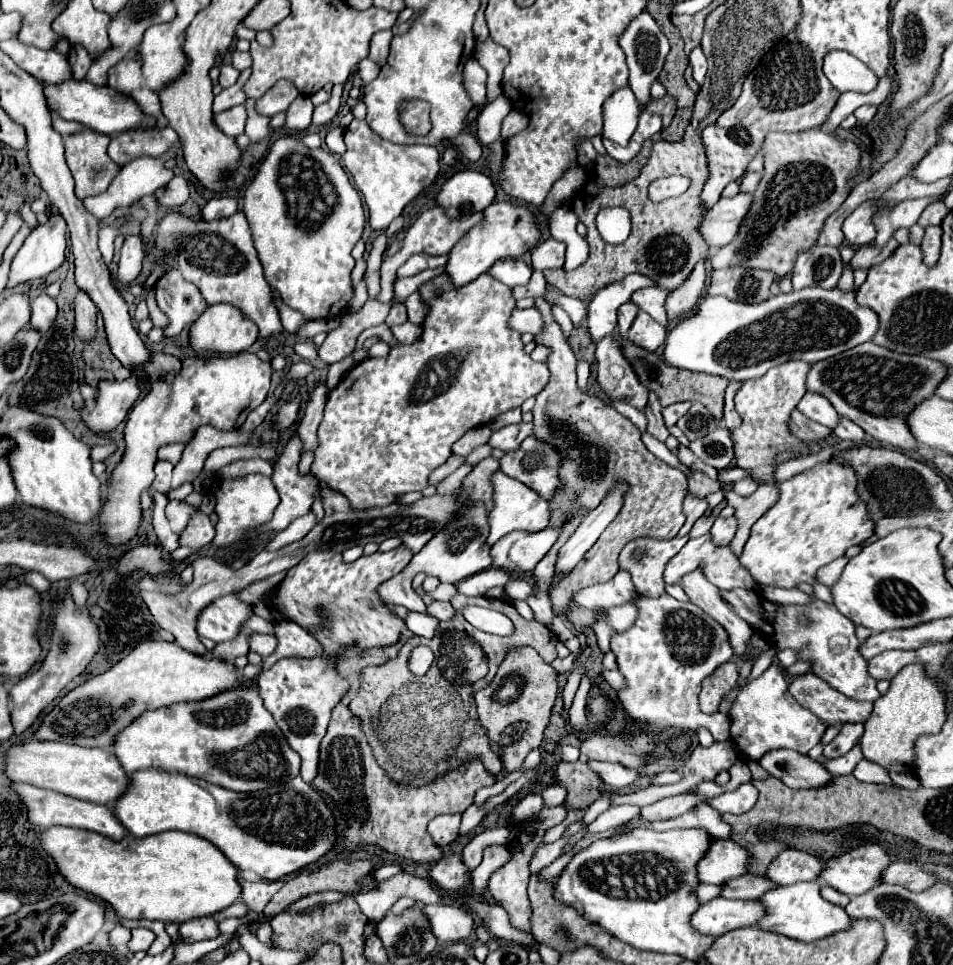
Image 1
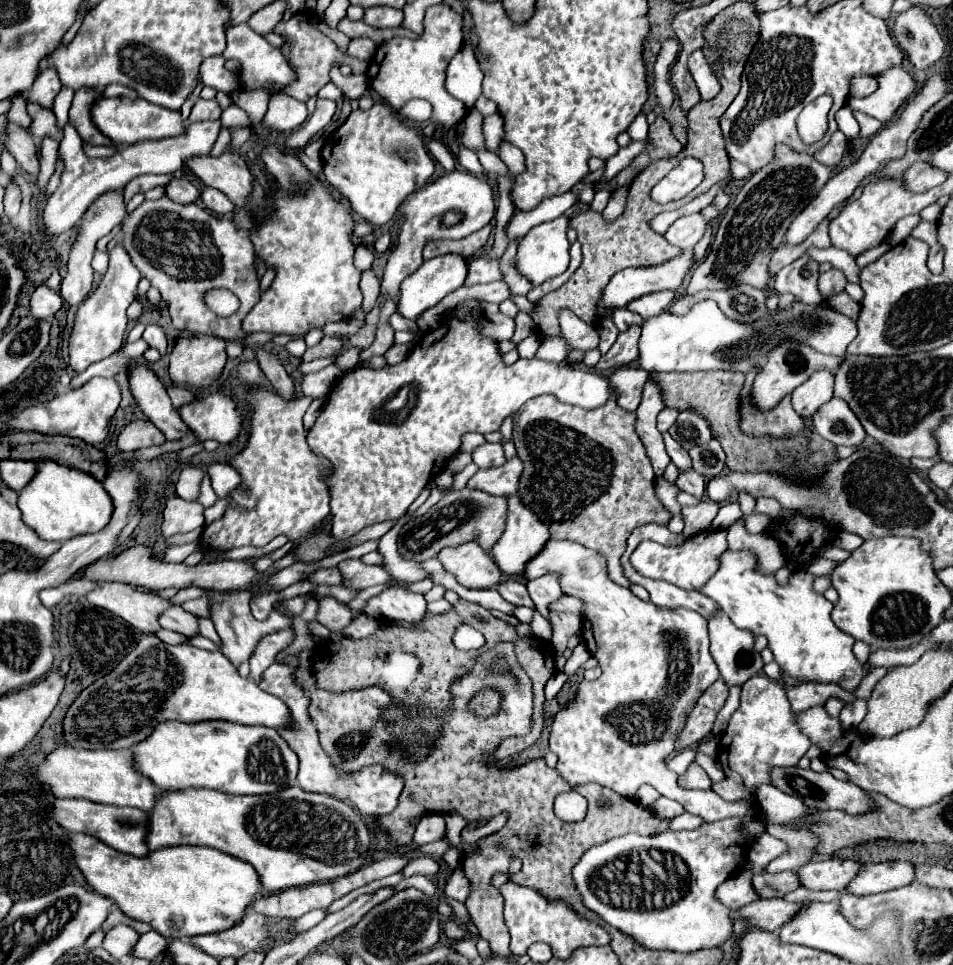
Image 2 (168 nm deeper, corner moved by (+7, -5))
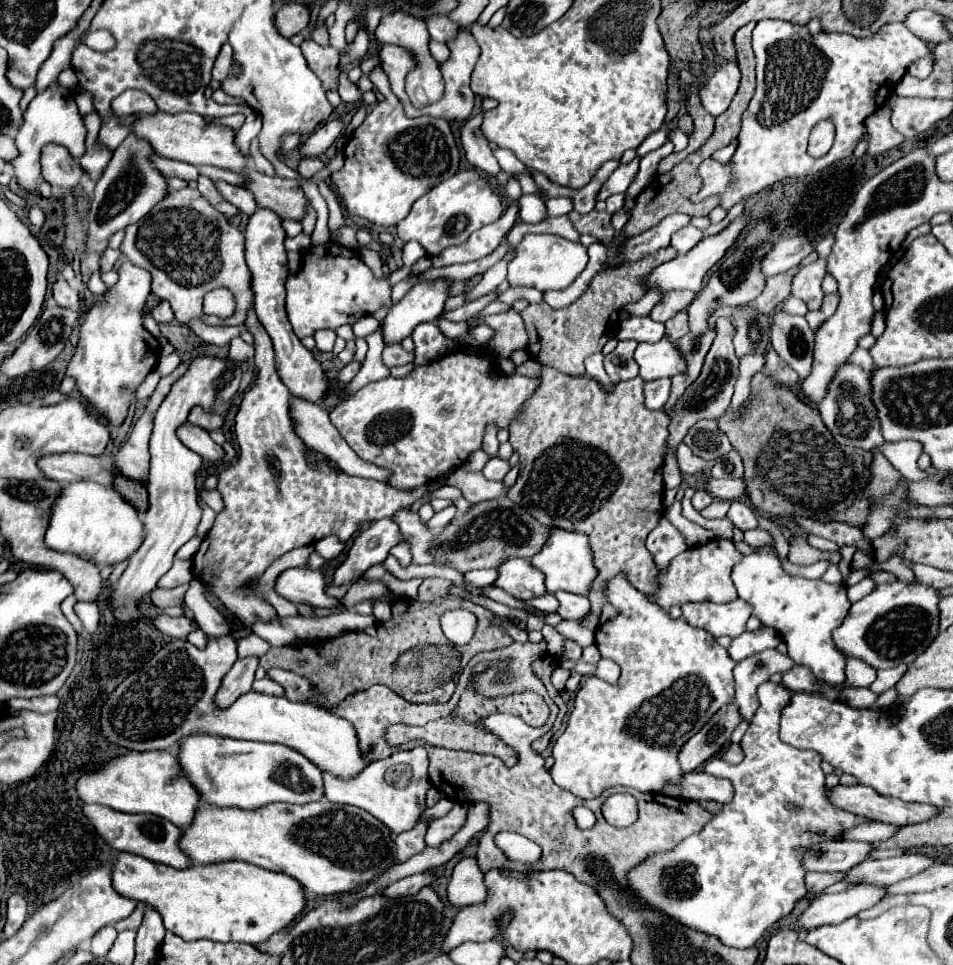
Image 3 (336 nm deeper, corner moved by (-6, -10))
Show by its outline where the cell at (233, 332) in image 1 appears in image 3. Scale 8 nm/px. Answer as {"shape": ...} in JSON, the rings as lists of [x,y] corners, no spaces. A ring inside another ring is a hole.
{"shape":[[[201,355],[189,361],[189,369],[173,383],[173,389],[161,403],[161,407],[155,413],[155,427],[149,441],[149,453],[151,453],[151,469],[149,469],[149,509],[145,513],[145,529],[147,537],[143,545],[133,553],[129,567],[123,571],[121,579],[117,581],[109,601],[113,605],[113,615],[121,619],[123,623],[135,623],[141,615],[141,599],[145,593],[155,589],[157,581],[171,569],[173,555],[177,549],[187,543],[199,525],[201,519],[201,507],[197,499],[197,487],[195,487],[195,473],[201,467],[201,457],[187,449],[179,437],[175,435],[175,429],[187,421],[187,415],[191,407],[201,405],[205,411],[215,413],[227,413],[231,405],[231,397],[237,393],[241,381],[241,369],[231,367],[227,359]]]}

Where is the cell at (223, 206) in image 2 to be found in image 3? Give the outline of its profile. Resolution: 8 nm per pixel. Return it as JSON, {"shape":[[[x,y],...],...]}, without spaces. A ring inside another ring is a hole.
{"shape":[[[217,181],[217,191],[225,197],[225,201],[229,201],[231,205],[235,205],[241,213],[245,215],[251,215],[255,209],[257,209],[257,203],[253,199],[253,195],[243,189],[243,187],[235,187],[235,185],[229,185],[225,181]]]}

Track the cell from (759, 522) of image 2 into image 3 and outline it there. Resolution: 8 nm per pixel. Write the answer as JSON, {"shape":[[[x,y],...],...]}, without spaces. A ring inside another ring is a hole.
{"shape":[[[733,501],[731,509],[727,513],[727,517],[741,529],[741,531],[749,531],[757,527],[757,519],[755,519],[755,511],[749,511],[749,505],[741,503],[741,501]]]}

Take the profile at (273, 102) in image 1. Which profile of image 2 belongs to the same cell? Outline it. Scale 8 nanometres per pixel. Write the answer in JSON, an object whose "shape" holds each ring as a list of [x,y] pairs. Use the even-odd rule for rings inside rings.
{"shape":[[[230,104],[226,110],[222,110],[222,116],[220,116],[220,122],[222,126],[248,126],[250,120],[246,116],[244,110],[240,110],[236,104]]]}

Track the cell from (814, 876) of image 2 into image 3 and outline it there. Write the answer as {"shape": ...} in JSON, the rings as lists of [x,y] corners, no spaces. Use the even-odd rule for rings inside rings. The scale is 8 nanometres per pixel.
{"shape":[[[901,855],[891,859],[865,859],[853,869],[849,869],[843,877],[847,883],[855,885],[893,885],[905,877],[917,875],[929,865],[935,865],[937,861],[925,855]]]}

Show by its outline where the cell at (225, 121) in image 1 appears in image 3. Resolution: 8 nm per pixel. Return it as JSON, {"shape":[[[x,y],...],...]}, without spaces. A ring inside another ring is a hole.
{"shape":[[[81,91],[81,93],[75,97],[75,101],[77,101],[77,107],[79,107],[81,117],[85,117],[87,113],[93,113],[93,99],[91,99],[91,95],[89,95],[87,91]]]}

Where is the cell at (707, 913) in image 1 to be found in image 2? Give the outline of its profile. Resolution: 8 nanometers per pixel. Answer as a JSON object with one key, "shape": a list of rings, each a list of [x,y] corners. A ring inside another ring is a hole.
{"shape":[[[782,898],[774,900],[756,900],[740,910],[732,912],[732,918],[746,918],[748,926],[762,930],[780,930],[786,922],[790,922],[806,904],[804,902],[786,902]]]}

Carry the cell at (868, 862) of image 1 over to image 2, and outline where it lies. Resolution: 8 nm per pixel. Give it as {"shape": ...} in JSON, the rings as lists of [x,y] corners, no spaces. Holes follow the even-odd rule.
{"shape":[[[882,862],[868,864],[852,884],[848,884],[848,892],[856,896],[868,896],[876,892],[886,892],[894,888],[908,886],[916,880],[916,866],[910,862]]]}

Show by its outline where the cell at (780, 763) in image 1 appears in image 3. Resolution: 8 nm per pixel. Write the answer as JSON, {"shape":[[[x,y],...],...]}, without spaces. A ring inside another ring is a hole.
{"shape":[[[835,785],[827,789],[827,797],[831,805],[837,805],[839,809],[845,809],[849,813],[857,813],[857,817],[891,825],[921,823],[937,813],[937,807],[933,805],[905,803],[901,799],[883,797],[875,789],[865,785]]]}

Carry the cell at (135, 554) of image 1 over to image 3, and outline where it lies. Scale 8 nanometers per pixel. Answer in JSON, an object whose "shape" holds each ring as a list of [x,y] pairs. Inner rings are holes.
{"shape":[[[287,569],[275,581],[275,591],[291,603],[307,603],[311,607],[337,607],[337,599],[325,595],[327,581],[321,571]]]}

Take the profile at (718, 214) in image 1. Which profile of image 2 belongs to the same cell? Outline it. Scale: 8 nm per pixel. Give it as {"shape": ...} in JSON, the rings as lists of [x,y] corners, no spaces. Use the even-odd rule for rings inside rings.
{"shape":[[[690,214],[690,216],[682,216],[678,218],[664,234],[664,238],[678,246],[680,250],[692,250],[692,246],[700,240],[700,236],[704,234],[706,228],[706,220],[700,214]]]}

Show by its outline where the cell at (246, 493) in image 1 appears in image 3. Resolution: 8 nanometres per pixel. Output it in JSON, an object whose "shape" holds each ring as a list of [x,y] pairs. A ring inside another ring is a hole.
{"shape":[[[201,489],[199,499],[201,499],[201,503],[209,505],[217,513],[221,513],[221,509],[225,509],[225,503],[221,503],[221,493],[217,493],[217,489],[211,489],[211,491]]]}

